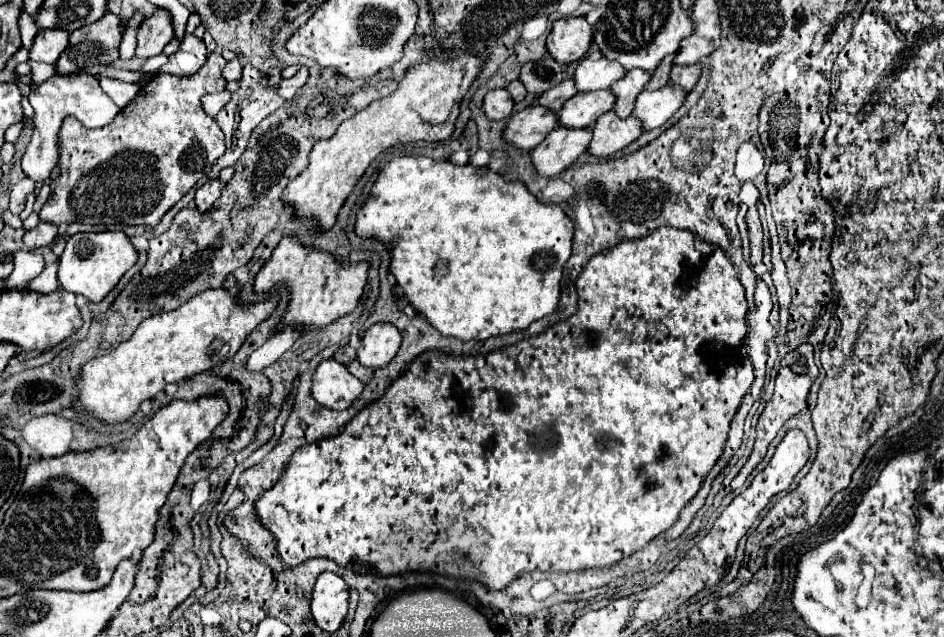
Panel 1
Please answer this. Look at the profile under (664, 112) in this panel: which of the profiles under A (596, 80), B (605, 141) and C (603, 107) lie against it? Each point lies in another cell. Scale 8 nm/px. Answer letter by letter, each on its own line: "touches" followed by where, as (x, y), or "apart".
A: apart
B: touches (640, 121)
C: apart

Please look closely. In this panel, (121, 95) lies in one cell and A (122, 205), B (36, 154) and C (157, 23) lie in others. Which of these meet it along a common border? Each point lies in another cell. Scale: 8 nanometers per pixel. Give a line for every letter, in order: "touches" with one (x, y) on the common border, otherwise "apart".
A: touches (132, 100)
B: touches (107, 95)
C: apart

